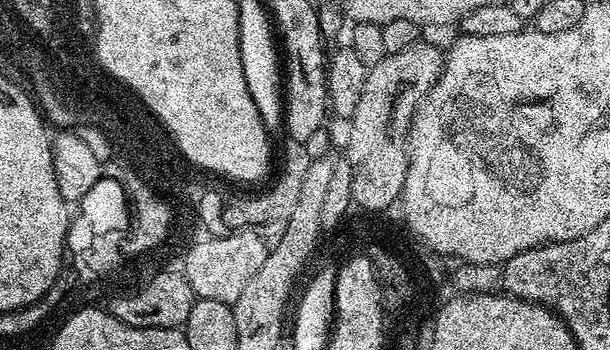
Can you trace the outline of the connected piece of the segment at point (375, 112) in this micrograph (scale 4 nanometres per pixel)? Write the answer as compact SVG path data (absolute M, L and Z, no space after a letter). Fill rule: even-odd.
M419 41L408 49L400 49L400 53L387 54L380 65L367 70L360 105L356 105L356 113L348 120L350 143L354 147L344 154L350 177L350 197L362 199L366 212L382 211L401 196L408 162L410 120L440 77L443 66L443 52L438 52L430 43Z

